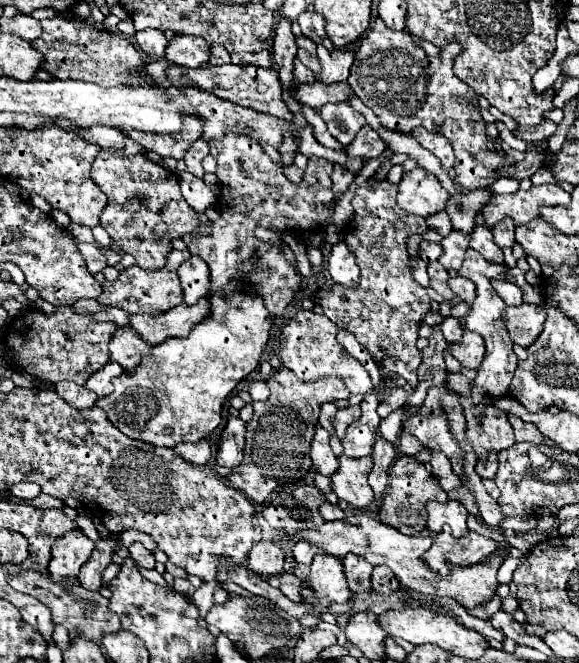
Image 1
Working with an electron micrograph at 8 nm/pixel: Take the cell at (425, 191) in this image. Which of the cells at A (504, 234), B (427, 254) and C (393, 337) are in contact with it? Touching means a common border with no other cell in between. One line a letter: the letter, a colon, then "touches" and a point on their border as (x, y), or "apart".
A: apart
B: apart
C: touches (399, 205)

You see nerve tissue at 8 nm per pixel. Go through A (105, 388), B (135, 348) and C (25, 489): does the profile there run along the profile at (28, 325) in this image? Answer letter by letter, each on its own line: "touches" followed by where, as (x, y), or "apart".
A: touches (96, 371)
B: touches (109, 341)
C: apart

